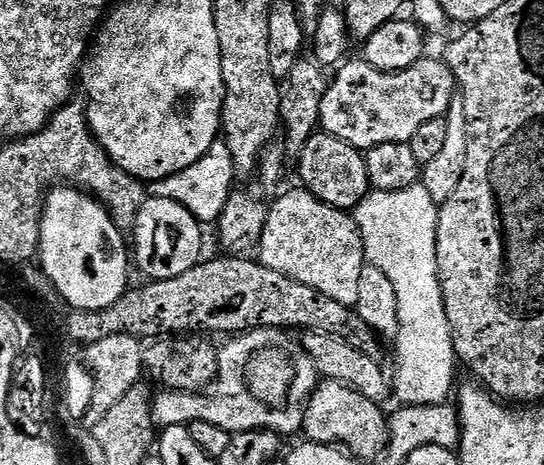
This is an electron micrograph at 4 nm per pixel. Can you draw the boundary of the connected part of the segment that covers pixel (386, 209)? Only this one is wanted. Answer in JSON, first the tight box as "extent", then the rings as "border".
{"extent":[354,184,458,404],"border":[[[423,184],[411,185],[409,189],[393,193],[373,192],[364,198],[361,205],[356,206],[354,216],[360,227],[360,235],[364,238],[364,256],[367,264],[378,267],[385,273],[394,283],[398,295],[400,370],[394,373],[395,388],[409,389],[412,392],[411,400],[416,403],[425,400],[424,392],[427,389],[436,389],[426,397],[427,404],[445,404],[452,393],[452,380],[456,377],[456,369],[458,370],[458,358],[452,342],[452,327],[444,306],[444,287],[436,258],[436,229],[440,218],[438,203],[432,198],[430,191],[424,189]]]}

